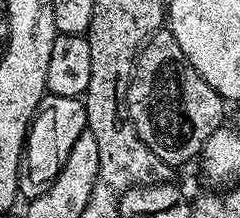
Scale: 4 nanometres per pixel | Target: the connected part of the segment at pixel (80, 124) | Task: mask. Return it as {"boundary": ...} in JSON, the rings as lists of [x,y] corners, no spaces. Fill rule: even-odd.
{"boundary":[[[43,95],[26,132],[26,145],[18,166],[18,193],[23,200],[40,197],[56,181],[60,169],[64,169],[64,161],[68,161],[68,153],[72,153],[72,145],[76,145],[76,137],[84,130],[87,130],[86,104],[81,98]]]}

